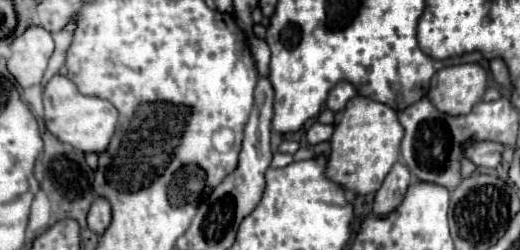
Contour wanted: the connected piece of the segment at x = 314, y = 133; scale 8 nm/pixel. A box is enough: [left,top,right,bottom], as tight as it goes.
[308,123,334,145]

